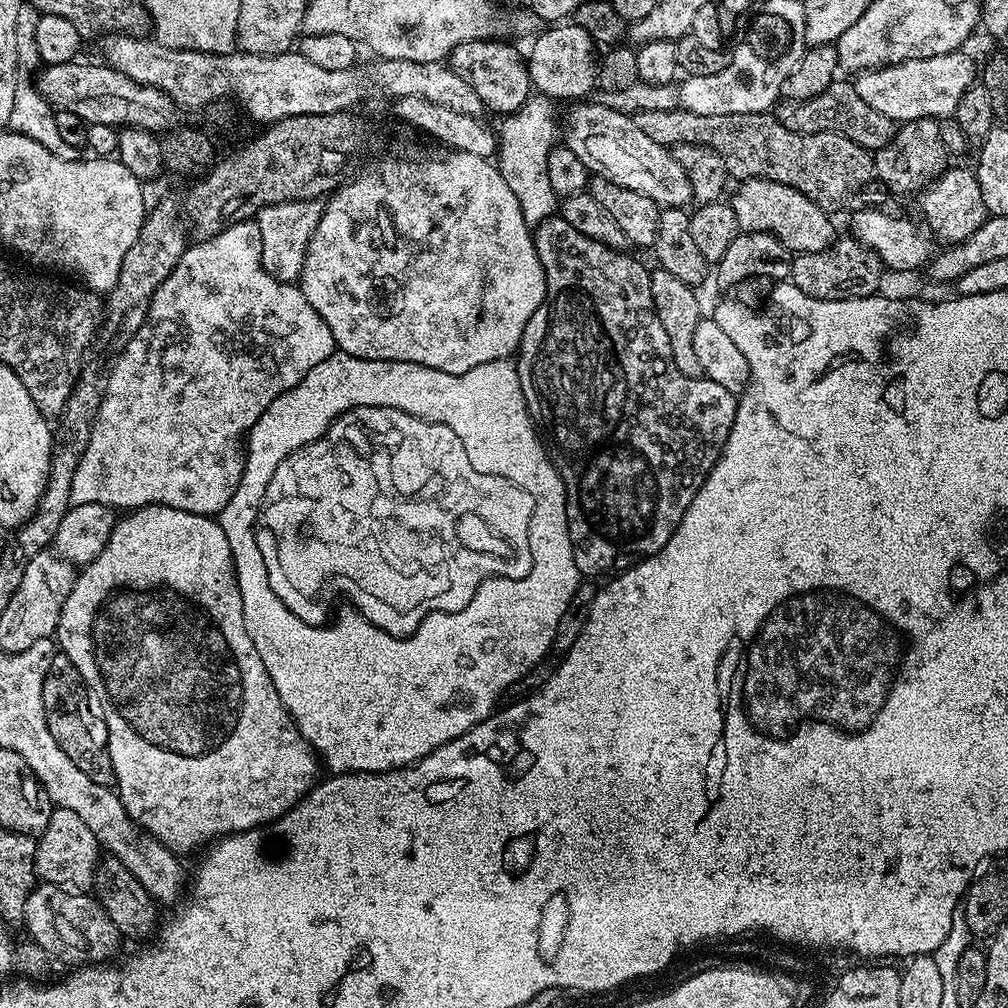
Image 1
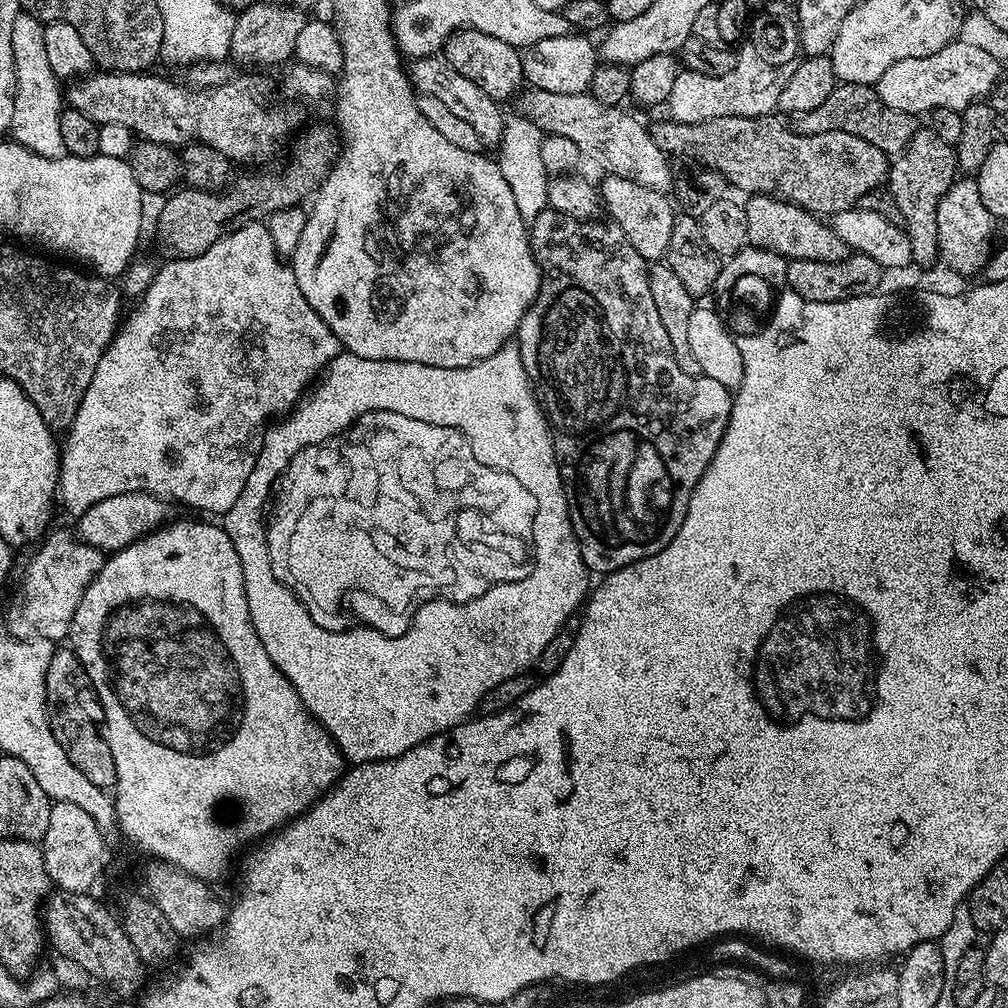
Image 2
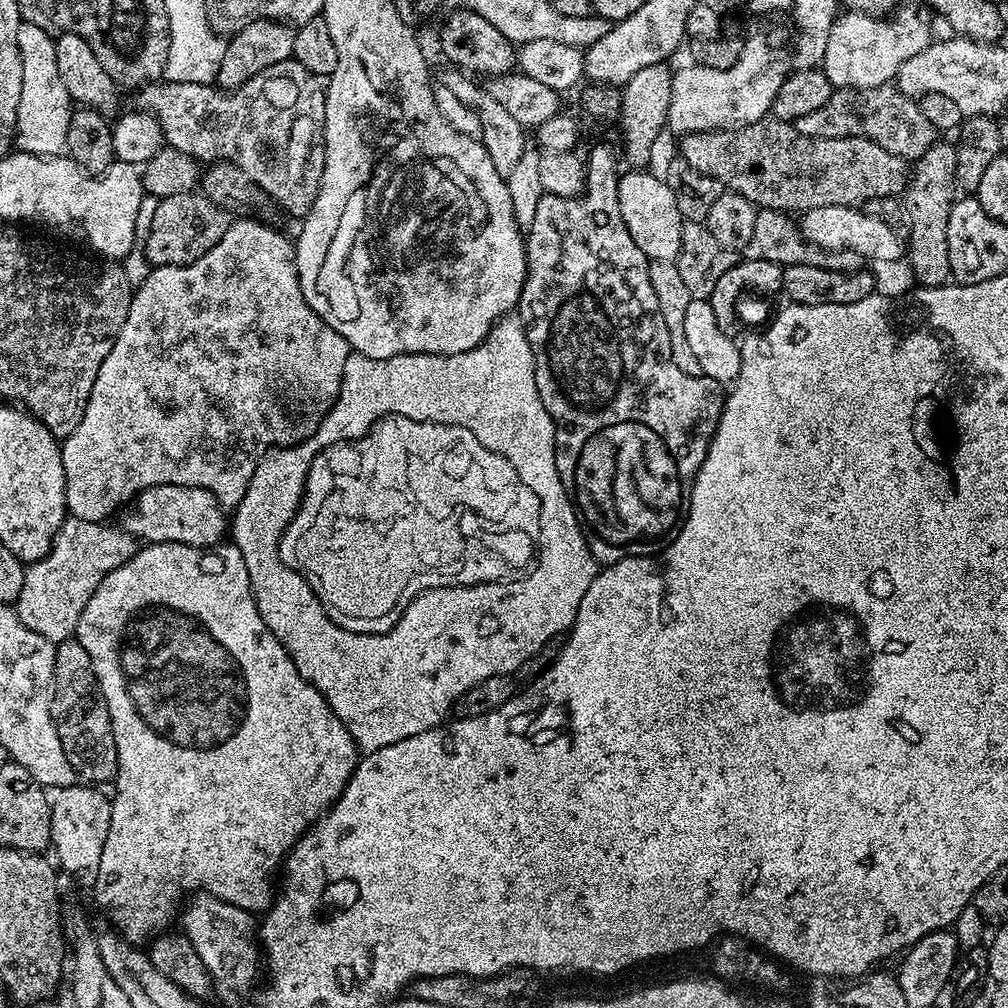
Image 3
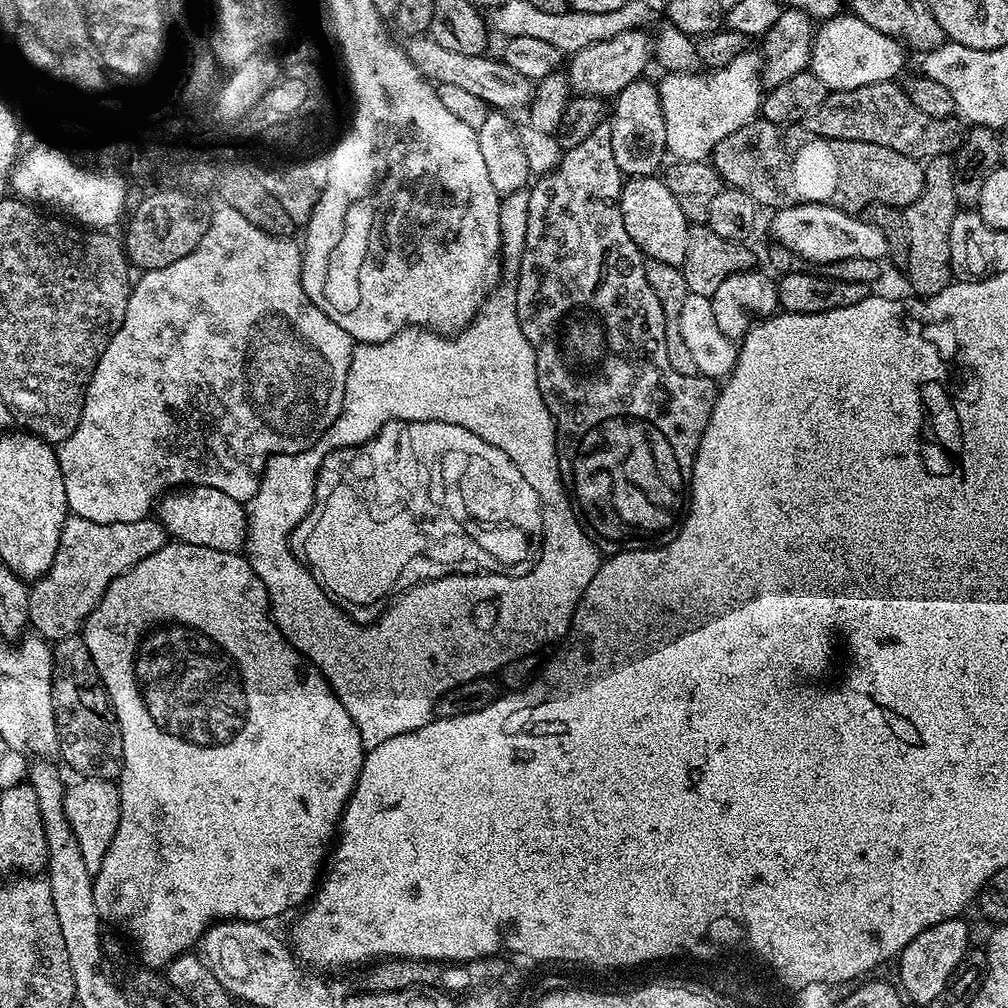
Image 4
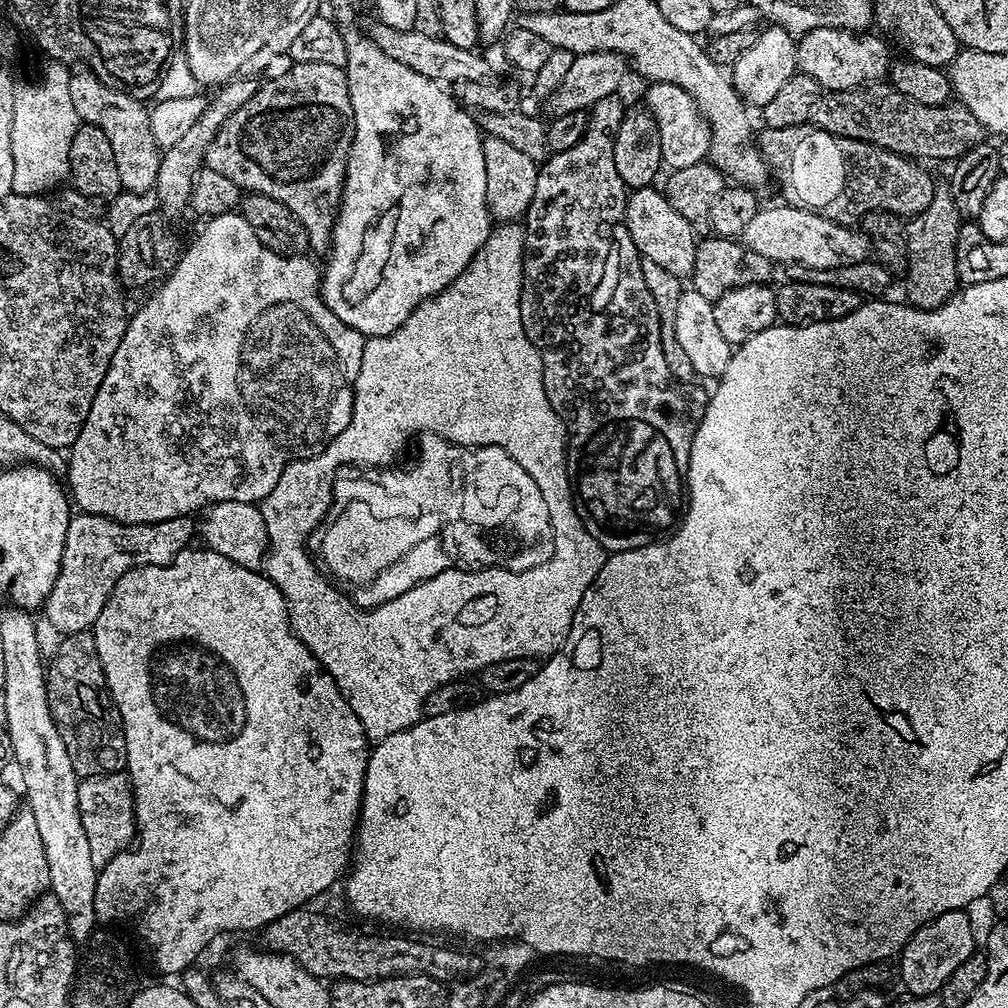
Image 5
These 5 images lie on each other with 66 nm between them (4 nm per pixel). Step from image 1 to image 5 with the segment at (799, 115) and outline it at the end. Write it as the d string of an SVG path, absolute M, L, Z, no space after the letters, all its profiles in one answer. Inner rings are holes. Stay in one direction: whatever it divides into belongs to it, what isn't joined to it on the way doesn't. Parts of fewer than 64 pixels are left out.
M876 82L871 86L859 88L847 88L837 92L825 91L823 94L817 95L811 123L822 131L828 131L830 135L858 139L863 144L877 144L880 148L897 152L899 156L923 158L925 161L948 160L947 162L955 162L982 140L980 122L978 118L974 118L974 114L970 114L970 110L965 104L949 102L940 104L937 108L926 106L922 102L914 102L906 94L902 94L898 89L884 82Z

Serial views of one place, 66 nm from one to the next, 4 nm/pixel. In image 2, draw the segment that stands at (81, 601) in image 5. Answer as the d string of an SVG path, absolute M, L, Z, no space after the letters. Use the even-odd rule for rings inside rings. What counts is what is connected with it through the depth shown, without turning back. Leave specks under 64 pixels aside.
M49 531L35 549L37 552L33 554L20 584L20 596L14 597L8 608L7 635L16 640L60 642L63 636L65 639L71 633L74 610L78 608L82 594L86 594L86 586L90 586L92 579L100 573L106 559L101 549L90 546L73 533L72 536L68 532Z

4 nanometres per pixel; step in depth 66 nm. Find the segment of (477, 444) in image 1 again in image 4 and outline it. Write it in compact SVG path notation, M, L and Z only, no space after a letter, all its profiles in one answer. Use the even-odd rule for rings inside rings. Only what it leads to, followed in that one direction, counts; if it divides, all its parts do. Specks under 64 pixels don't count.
M504 282L495 289L491 298L484 301L480 313L472 319L471 324L463 332L457 332L455 336L441 336L440 333L431 330L408 328L386 343L360 344L353 347L352 361L346 378L344 405L340 410L338 419L333 422L331 428L324 431L322 437L324 442L328 442L326 449L320 452L318 452L319 450L309 450L278 456L269 460L268 465L264 467L264 477L260 480L256 497L247 501L246 504L248 513L246 559L248 565L255 570L260 581L266 586L270 615L278 626L278 630L288 639L289 644L304 657L307 663L311 664L313 668L318 668L320 673L328 679L328 684L336 691L336 696L342 702L342 706L346 706L346 714L350 714L350 718L354 718L354 726L358 726L365 749L382 746L382 742L386 742L386 738L398 738L398 734L406 734L426 726L429 720L433 719L435 703L447 692L456 690L460 684L468 683L480 677L491 677L493 674L499 673L510 662L514 662L523 656L539 653L541 651L539 648L544 648L547 644L554 643L555 640L563 641L567 637L568 630L572 627L572 619L576 613L578 602L582 598L582 594L586 594L586 586L590 586L594 574L600 568L602 553L596 547L595 542L584 532L583 526L580 525L580 517L576 509L572 507L572 497L568 495L568 490L564 487L564 479L558 466L557 435L556 422L552 419L550 410L538 390L536 351L530 346L526 334L522 334L522 326L518 322L515 287L511 283L506 284ZM392 420L437 420L438 422L446 422L454 426L462 426L466 430L470 430L470 434L478 434L478 438L482 438L482 442L490 442L490 446L498 446L498 450L502 450L502 454L506 454L506 458L510 458L510 462L514 462L514 466L518 466L518 470L524 472L526 482L530 482L530 486L534 486L534 490L540 494L540 503L544 506L544 547L540 550L540 562L535 564L525 576L502 576L499 574L472 574L467 576L461 574L458 576L443 576L437 580L426 580L424 583L416 585L415 588L409 588L408 591L399 593L387 605L387 607L389 606L388 613L377 624L368 624L363 628L362 625L355 624L350 617L343 616L339 612L341 609L338 607L337 601L329 596L321 588L320 583L312 577L312 572L307 564L303 560L297 560L296 553L290 547L290 541L292 531L312 511L312 504L316 500L316 479L320 474L320 467L324 465L324 459L329 456L329 453L336 451L338 448L356 448L359 444L368 443Z

